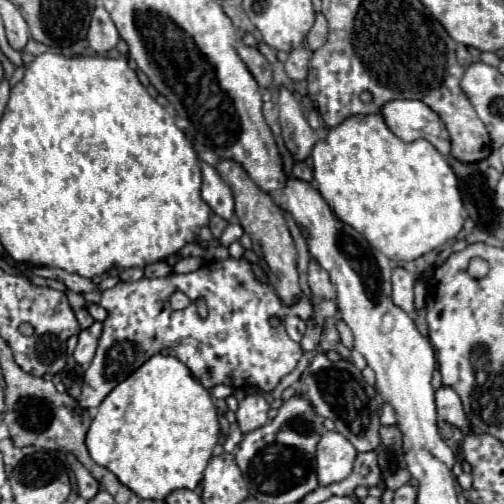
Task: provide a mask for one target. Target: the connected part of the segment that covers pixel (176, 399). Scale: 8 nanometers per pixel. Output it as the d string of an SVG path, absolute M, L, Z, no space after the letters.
M153 355L133 375L119 383L97 407L97 415L87 431L87 449L95 463L111 469L111 473L115 473L115 477L135 495L143 499L165 499L165 495L175 489L195 489L199 485L217 439L219 421L209 391L179 359Z

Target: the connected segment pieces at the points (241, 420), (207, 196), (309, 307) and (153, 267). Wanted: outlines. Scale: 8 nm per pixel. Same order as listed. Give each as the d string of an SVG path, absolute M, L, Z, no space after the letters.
M247 395L237 409L237 423L243 433L255 431L267 423L267 413L269 413L269 403L263 395Z
M201 163L201 173L203 173L203 187L201 187L203 201L211 207L213 213L217 213L221 219L229 221L233 217L231 189L223 183L223 179L217 175L217 171L211 165Z
M301 297L301 299L299 299L295 305L291 305L289 309L291 309L291 313L293 313L293 315L301 317L303 321L309 321L309 319L313 319L313 317L315 317L313 303L311 303L307 297Z
M157 261L157 263L151 263L144 269L144 277L167 277L171 273L171 267L167 265L167 261Z

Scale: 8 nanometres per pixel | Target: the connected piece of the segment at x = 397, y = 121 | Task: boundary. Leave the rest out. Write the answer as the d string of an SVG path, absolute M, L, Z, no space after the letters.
M397 99L383 105L381 115L387 127L403 141L427 139L433 147L437 147L443 155L449 155L449 133L439 119L425 103Z

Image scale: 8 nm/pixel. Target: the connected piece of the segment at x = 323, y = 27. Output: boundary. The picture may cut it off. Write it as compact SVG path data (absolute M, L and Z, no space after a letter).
M319 13L319 15L317 15L317 21L315 21L315 25L311 27L311 31L309 31L305 43L307 43L307 47L309 47L311 51L315 51L315 49L319 49L325 41L327 41L327 21L325 21L325 17Z

